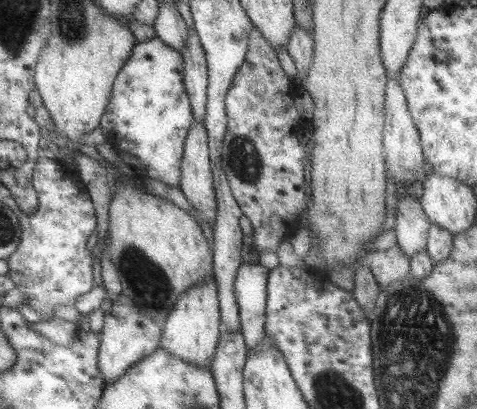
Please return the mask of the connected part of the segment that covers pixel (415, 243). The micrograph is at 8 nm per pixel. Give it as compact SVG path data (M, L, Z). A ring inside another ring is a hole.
M409 197L403 201L398 199L395 224L397 245L404 251L404 255L408 259L412 259L414 255L427 250L430 227L431 222L425 216L421 203Z

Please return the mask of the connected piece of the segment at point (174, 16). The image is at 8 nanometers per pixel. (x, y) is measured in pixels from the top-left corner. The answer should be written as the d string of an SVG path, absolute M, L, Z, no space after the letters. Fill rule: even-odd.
M160 3L158 18L154 23L157 38L178 53L186 47L189 29L174 3Z

